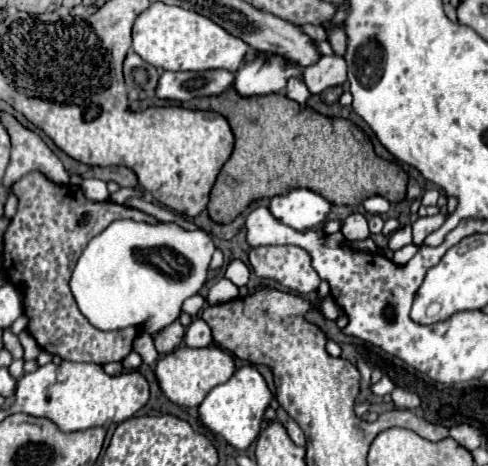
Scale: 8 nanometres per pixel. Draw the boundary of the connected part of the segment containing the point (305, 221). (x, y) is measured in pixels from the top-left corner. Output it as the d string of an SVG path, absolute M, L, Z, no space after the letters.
M292 189L288 195L272 197L270 213L280 221L298 231L316 229L326 221L330 203L310 191L310 189Z

